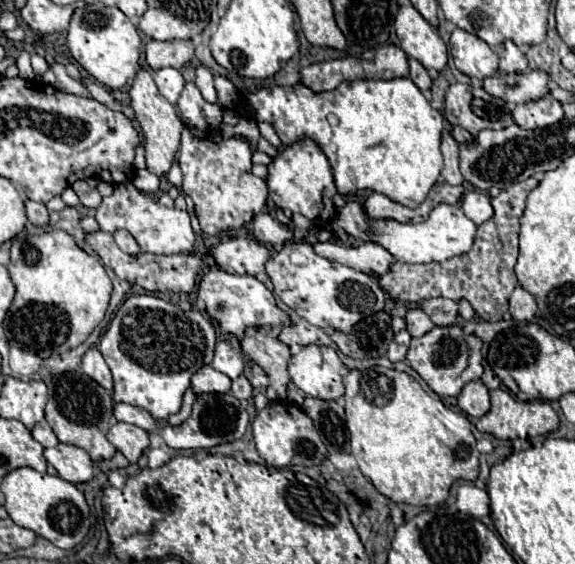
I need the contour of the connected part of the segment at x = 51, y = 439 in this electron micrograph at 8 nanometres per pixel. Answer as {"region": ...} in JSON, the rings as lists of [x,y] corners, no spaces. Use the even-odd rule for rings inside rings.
{"region":[[[40,422],[32,428],[32,436],[34,440],[38,440],[44,448],[50,448],[50,446],[56,446],[58,444],[58,438],[56,434],[52,432],[52,428],[48,426],[48,422]]]}

